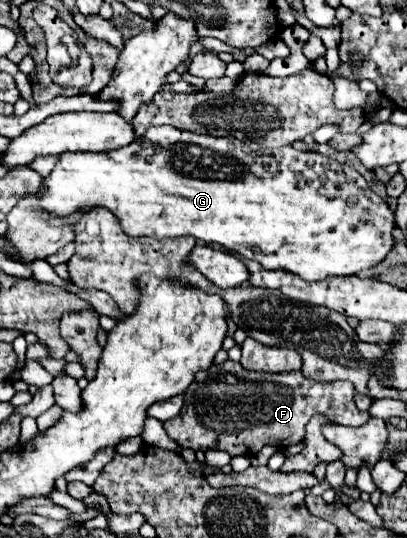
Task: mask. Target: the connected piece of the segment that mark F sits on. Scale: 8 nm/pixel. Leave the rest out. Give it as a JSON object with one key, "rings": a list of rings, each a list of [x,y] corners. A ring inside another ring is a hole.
{"rings":[[[226,360],[222,364],[212,364],[208,370],[198,372],[196,380],[184,392],[184,400],[188,402],[188,410],[184,410],[174,420],[168,420],[166,434],[180,446],[192,450],[224,450],[230,456],[250,454],[256,456],[264,446],[288,448],[304,440],[304,428],[308,420],[316,412],[324,412],[324,416],[342,426],[360,426],[368,422],[370,414],[360,412],[354,404],[354,388],[350,382],[334,380],[334,382],[316,382],[308,380],[304,374],[296,372],[280,372],[280,374],[266,374],[266,372],[248,372],[242,368],[240,362]]]}

